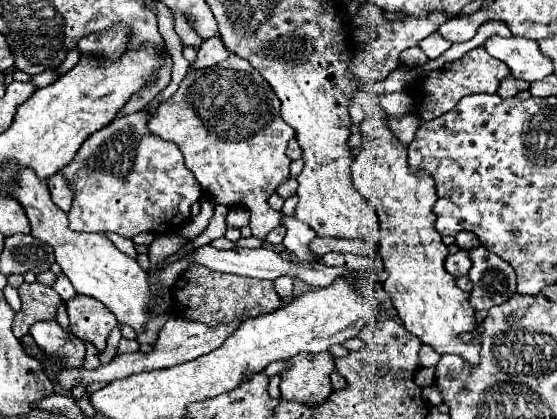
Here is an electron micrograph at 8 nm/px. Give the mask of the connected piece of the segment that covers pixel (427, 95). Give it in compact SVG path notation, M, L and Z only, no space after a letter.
M477 47L469 53L465 53L461 59L445 63L441 69L423 71L423 75L417 77L417 83L411 91L411 95L413 95L411 113L419 117L419 125L425 125L427 121L453 109L459 103L459 99L463 99L465 95L497 93L499 81L507 75L509 75L507 65L503 65L501 61L495 61L495 57L491 57L483 47Z

